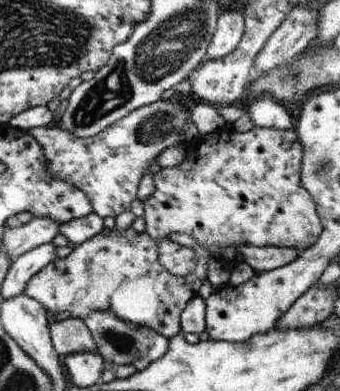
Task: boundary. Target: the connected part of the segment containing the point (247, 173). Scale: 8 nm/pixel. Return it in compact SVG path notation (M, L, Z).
M253 126L250 131L242 132L241 134L232 132L232 134L228 136L227 142L226 140L223 140L223 138L220 140L218 135L217 131L214 131L212 133L207 133L204 136L199 136L198 144L196 146L196 156L184 156L182 162L180 162L177 166L161 169L159 172L152 173L154 190L147 196L147 199L142 202L142 218L144 219L144 223L146 223L146 226L144 226L144 232L152 239L156 239L156 243L158 243L158 246L156 246L158 263L160 263L166 271L174 275L184 276L190 274L195 267L195 254L192 252L192 249L184 248L179 244L168 240L167 236L172 233L178 232L188 234L191 238L196 239L196 241L200 243L200 247L206 249L207 254L215 259L214 262L224 263L224 266L227 266L229 270L235 268L240 263L236 262L236 259L230 262L225 256L221 255L218 245L222 248L226 247L227 250L234 250L236 254L240 254L240 249L236 247L238 244L254 247L294 247L300 252L304 250L304 248L312 246L322 233L322 226L319 222L318 215L316 214L314 201L312 201L308 191L304 189L299 181L300 164L302 161L303 151L302 145L300 145L300 141L298 141L298 136L296 135L294 128L290 128L289 130L277 130L276 128L261 128L260 126Z

